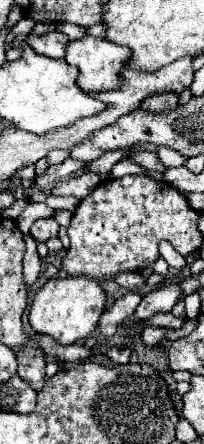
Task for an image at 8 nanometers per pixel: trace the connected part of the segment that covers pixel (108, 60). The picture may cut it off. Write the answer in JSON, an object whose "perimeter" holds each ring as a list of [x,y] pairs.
{"perimeter":[[[82,37],[68,43],[66,63],[76,67],[82,91],[110,91],[122,83],[122,67],[130,57],[130,49],[98,37]]]}

